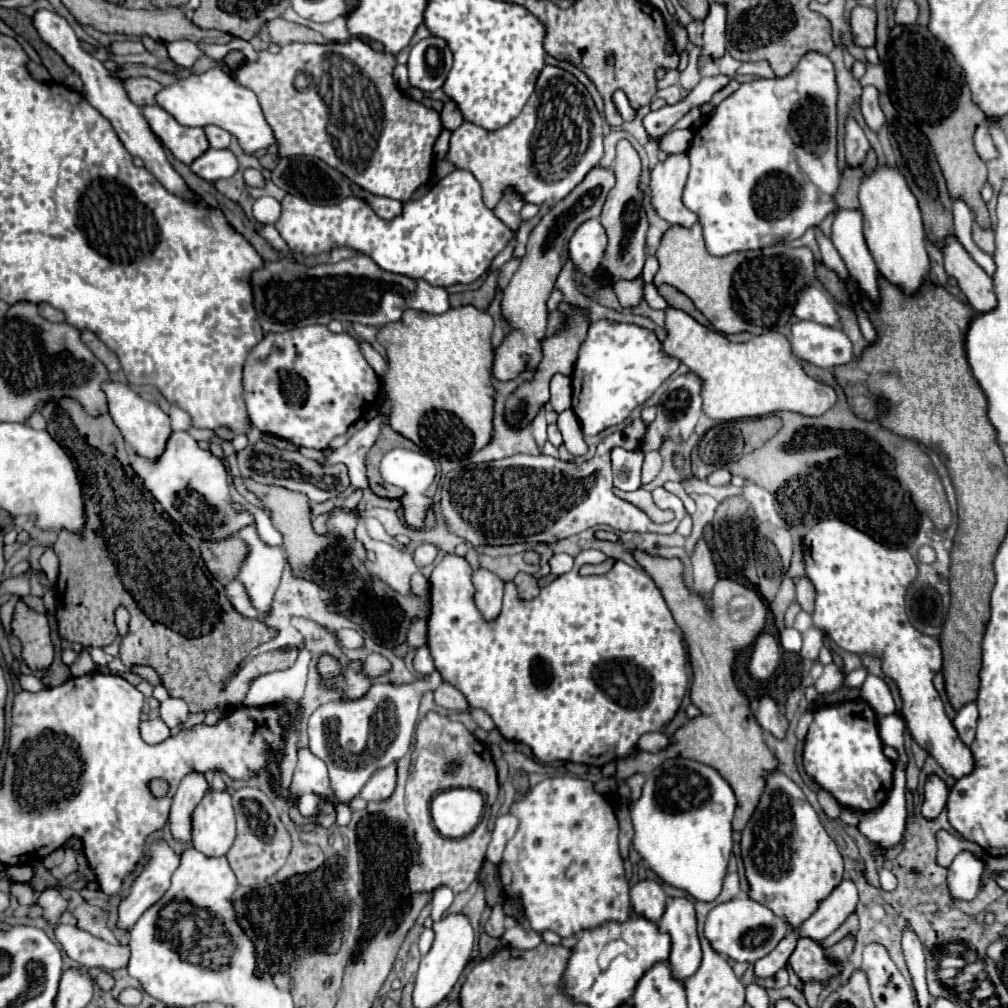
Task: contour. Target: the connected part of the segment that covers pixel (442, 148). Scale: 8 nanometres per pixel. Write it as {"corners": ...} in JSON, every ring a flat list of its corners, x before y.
{"corners":[[443,130,441,132,441,136,439,136,439,140,435,142,435,158,437,160,443,160,445,158,445,154,447,154,447,150,449,150,449,138,451,138,451,132,449,130]]}

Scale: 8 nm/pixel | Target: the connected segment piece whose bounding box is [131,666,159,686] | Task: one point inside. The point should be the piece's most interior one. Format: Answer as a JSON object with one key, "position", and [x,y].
{"position":[147,673]}

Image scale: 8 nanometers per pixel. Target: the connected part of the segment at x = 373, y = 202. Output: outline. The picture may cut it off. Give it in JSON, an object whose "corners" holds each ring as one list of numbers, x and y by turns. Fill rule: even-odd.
{"corners":[[343,176,343,180,349,184,353,196,365,200,365,202,373,208,373,212,375,212,379,218,383,218,383,220,391,220,391,218,395,218,397,214,401,214,401,202,399,202,399,200,391,200,391,198,381,198,381,196,369,194,367,190,359,188,359,186,353,184,351,180,347,180,345,176]]}

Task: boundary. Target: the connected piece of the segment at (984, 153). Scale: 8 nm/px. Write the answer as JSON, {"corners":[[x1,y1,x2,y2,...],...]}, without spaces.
{"corners":[[981,124,977,130,975,130,975,150,977,154,983,158,983,160,991,160,997,156,997,148,993,146,993,140,989,136,989,130,985,124]]}

